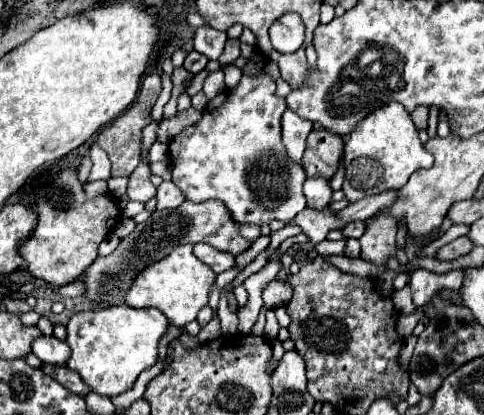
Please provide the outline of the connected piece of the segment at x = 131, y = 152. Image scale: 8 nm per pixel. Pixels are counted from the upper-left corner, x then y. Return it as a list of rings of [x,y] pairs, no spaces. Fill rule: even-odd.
[[[150,74],[144,78],[142,82],[142,88],[134,100],[134,104],[124,112],[120,114],[114,122],[110,122],[106,128],[102,128],[96,136],[100,148],[108,154],[110,162],[112,162],[112,176],[130,176],[132,170],[136,168],[136,164],[140,162],[140,136],[142,136],[142,128],[144,124],[150,124],[152,122],[152,106],[160,94],[160,76],[158,74]]]

